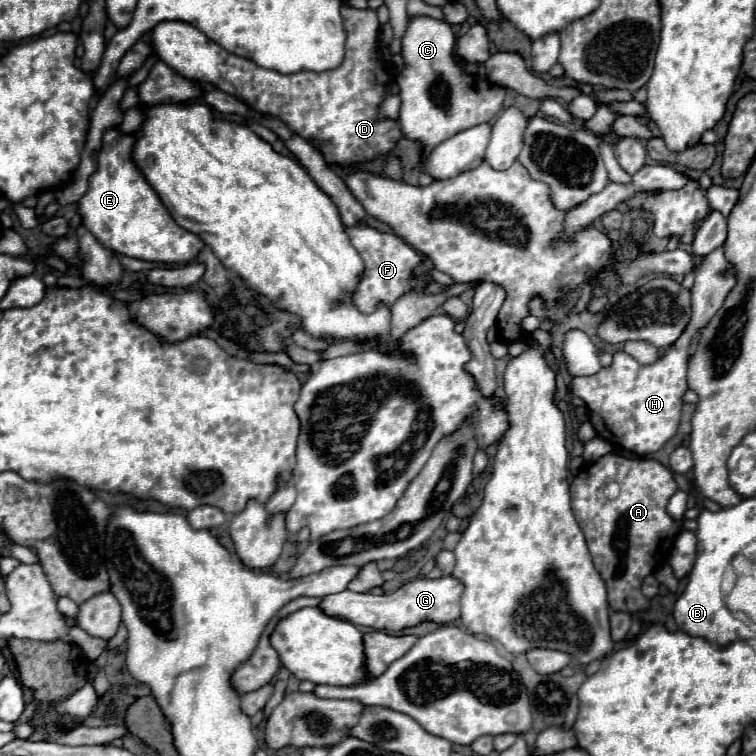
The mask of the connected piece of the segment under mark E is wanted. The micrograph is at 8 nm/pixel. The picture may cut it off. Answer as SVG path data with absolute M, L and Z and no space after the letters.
M115 128L105 130L97 154L97 170L89 178L87 192L77 202L83 226L105 248L117 254L163 264L189 264L205 244L199 236L187 232L171 218L157 192L139 172L131 154L135 140L135 134L123 134Z

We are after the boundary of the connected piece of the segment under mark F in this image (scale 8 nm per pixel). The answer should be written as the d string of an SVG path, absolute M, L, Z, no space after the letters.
M369 226L347 228L351 244L361 252L365 262L365 274L353 294L353 302L361 312L373 312L379 302L393 304L405 290L409 290L409 274L421 264L421 256L393 234L383 234Z

